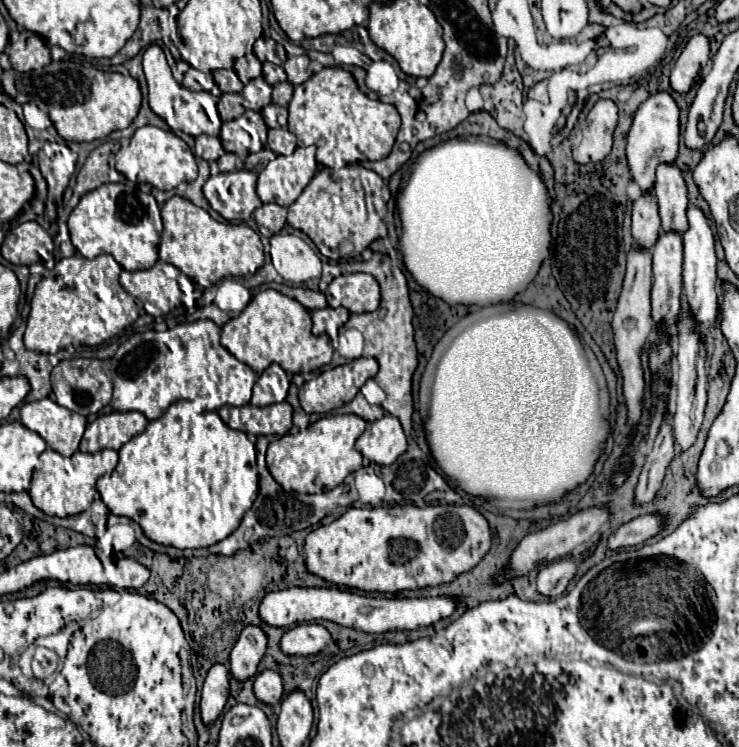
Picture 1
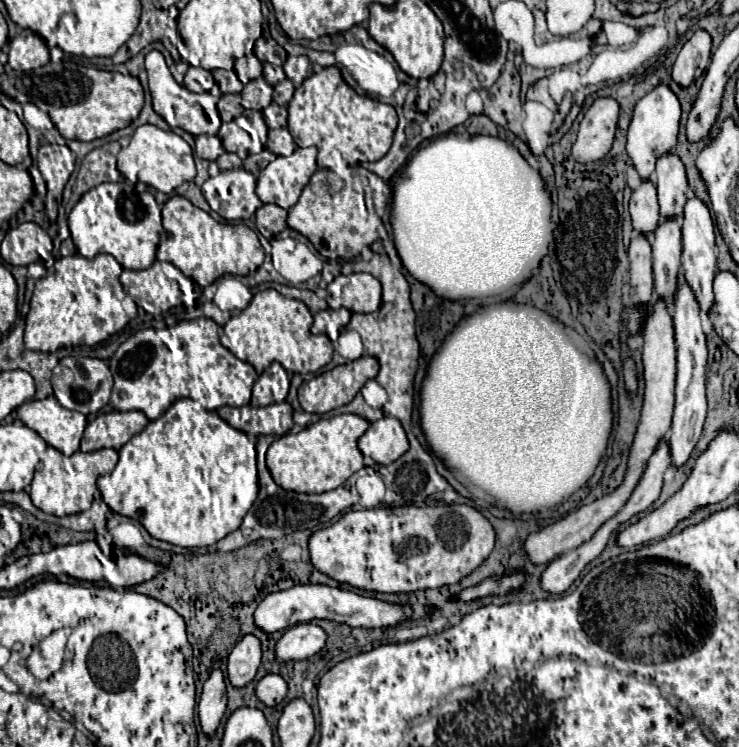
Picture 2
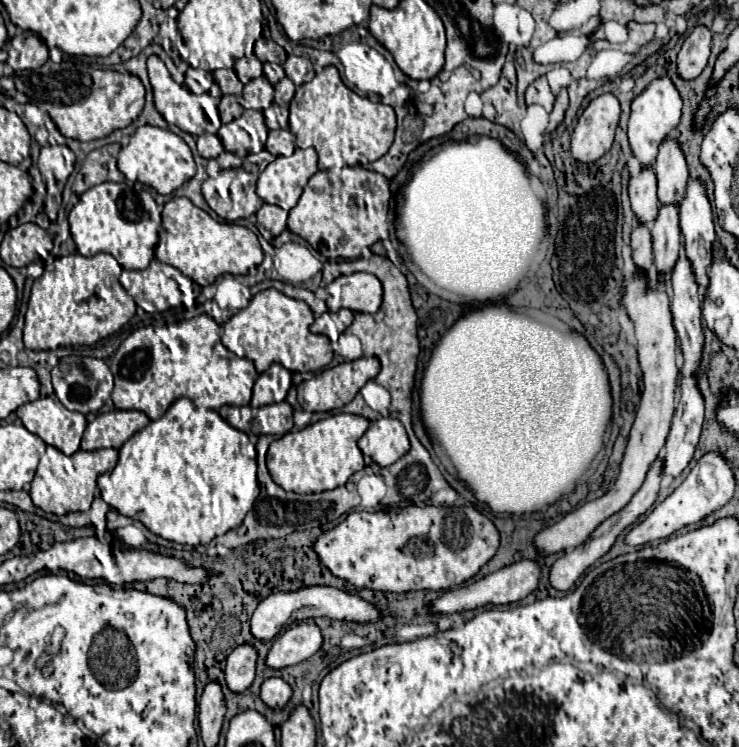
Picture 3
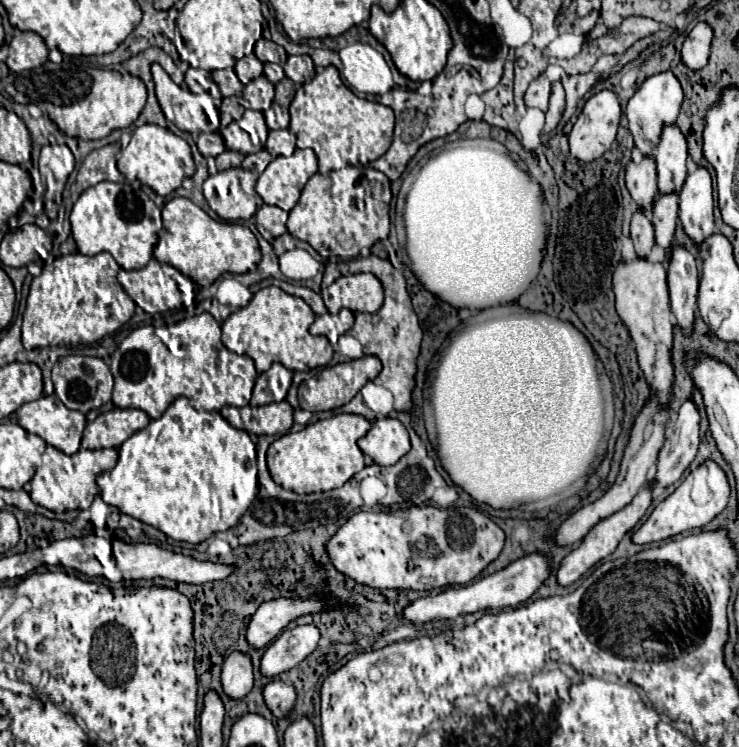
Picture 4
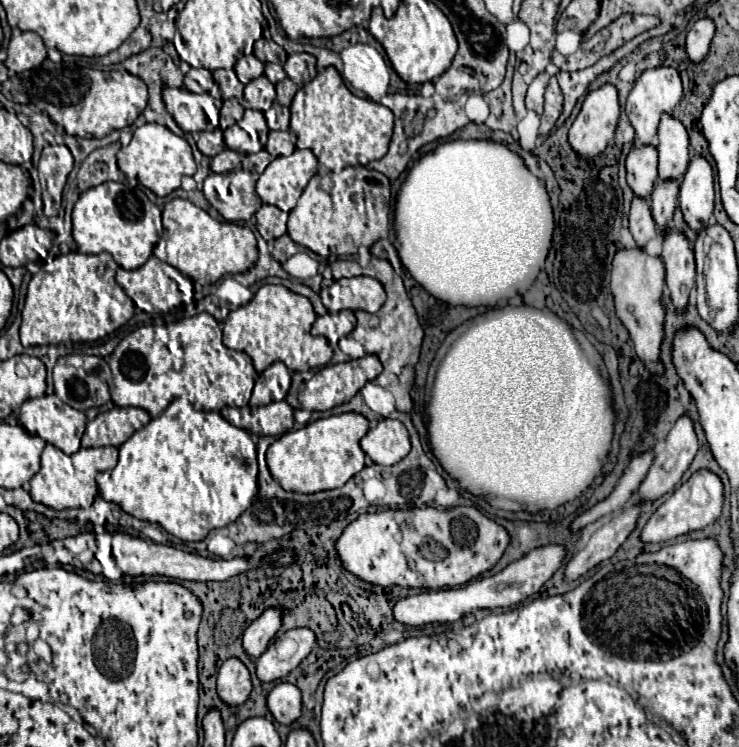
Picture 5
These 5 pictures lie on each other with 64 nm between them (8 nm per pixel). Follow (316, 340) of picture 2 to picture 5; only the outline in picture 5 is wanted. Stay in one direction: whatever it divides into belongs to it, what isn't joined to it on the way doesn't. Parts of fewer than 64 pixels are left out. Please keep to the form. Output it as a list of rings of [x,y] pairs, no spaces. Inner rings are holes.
[[[266,284],[262,286],[254,298],[246,304],[246,306],[240,306],[238,310],[232,310],[228,314],[228,318],[222,322],[222,330],[224,330],[224,344],[232,350],[238,350],[238,352],[244,352],[252,358],[254,362],[254,368],[256,372],[264,372],[264,368],[268,368],[272,362],[284,362],[290,370],[312,370],[312,368],[320,368],[320,366],[326,366],[332,358],[332,348],[328,344],[328,340],[324,336],[312,336],[310,334],[310,328],[316,320],[316,312],[310,304],[308,298],[300,296],[300,294],[294,294],[290,292],[288,288],[284,286],[274,286],[274,284]]]

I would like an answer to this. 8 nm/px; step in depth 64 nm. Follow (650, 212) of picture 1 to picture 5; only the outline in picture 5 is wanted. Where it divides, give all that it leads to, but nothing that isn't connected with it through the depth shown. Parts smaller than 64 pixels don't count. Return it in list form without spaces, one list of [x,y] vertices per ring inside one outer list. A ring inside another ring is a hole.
[[[654,146],[634,148],[626,158],[626,180],[634,196],[648,198],[658,182],[658,152]]]

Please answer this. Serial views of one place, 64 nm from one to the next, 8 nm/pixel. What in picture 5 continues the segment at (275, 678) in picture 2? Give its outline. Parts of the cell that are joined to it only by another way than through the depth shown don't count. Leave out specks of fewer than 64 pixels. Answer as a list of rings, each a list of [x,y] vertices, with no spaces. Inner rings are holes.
[[[278,682],[268,692],[268,710],[280,724],[292,724],[300,716],[302,696],[294,684]]]

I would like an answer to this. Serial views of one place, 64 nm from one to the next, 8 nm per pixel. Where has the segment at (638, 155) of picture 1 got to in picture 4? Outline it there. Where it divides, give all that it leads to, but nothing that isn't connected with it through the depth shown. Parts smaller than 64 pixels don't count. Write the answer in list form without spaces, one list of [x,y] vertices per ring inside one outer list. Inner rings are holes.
[[[662,72],[662,74],[654,74],[654,76],[646,78],[644,84],[636,90],[636,94],[630,98],[628,108],[626,108],[628,128],[630,128],[630,134],[634,138],[634,146],[644,156],[652,156],[656,144],[660,142],[662,130],[666,126],[676,124],[680,106],[682,106],[682,88],[672,72]]]

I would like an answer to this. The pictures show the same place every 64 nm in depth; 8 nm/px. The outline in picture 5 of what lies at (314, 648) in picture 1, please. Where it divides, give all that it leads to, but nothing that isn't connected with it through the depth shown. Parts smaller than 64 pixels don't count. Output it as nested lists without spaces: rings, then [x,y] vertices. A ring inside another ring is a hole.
[[[292,628],[266,648],[256,662],[256,674],[262,682],[274,682],[294,670],[316,646],[316,634],[310,628]]]

